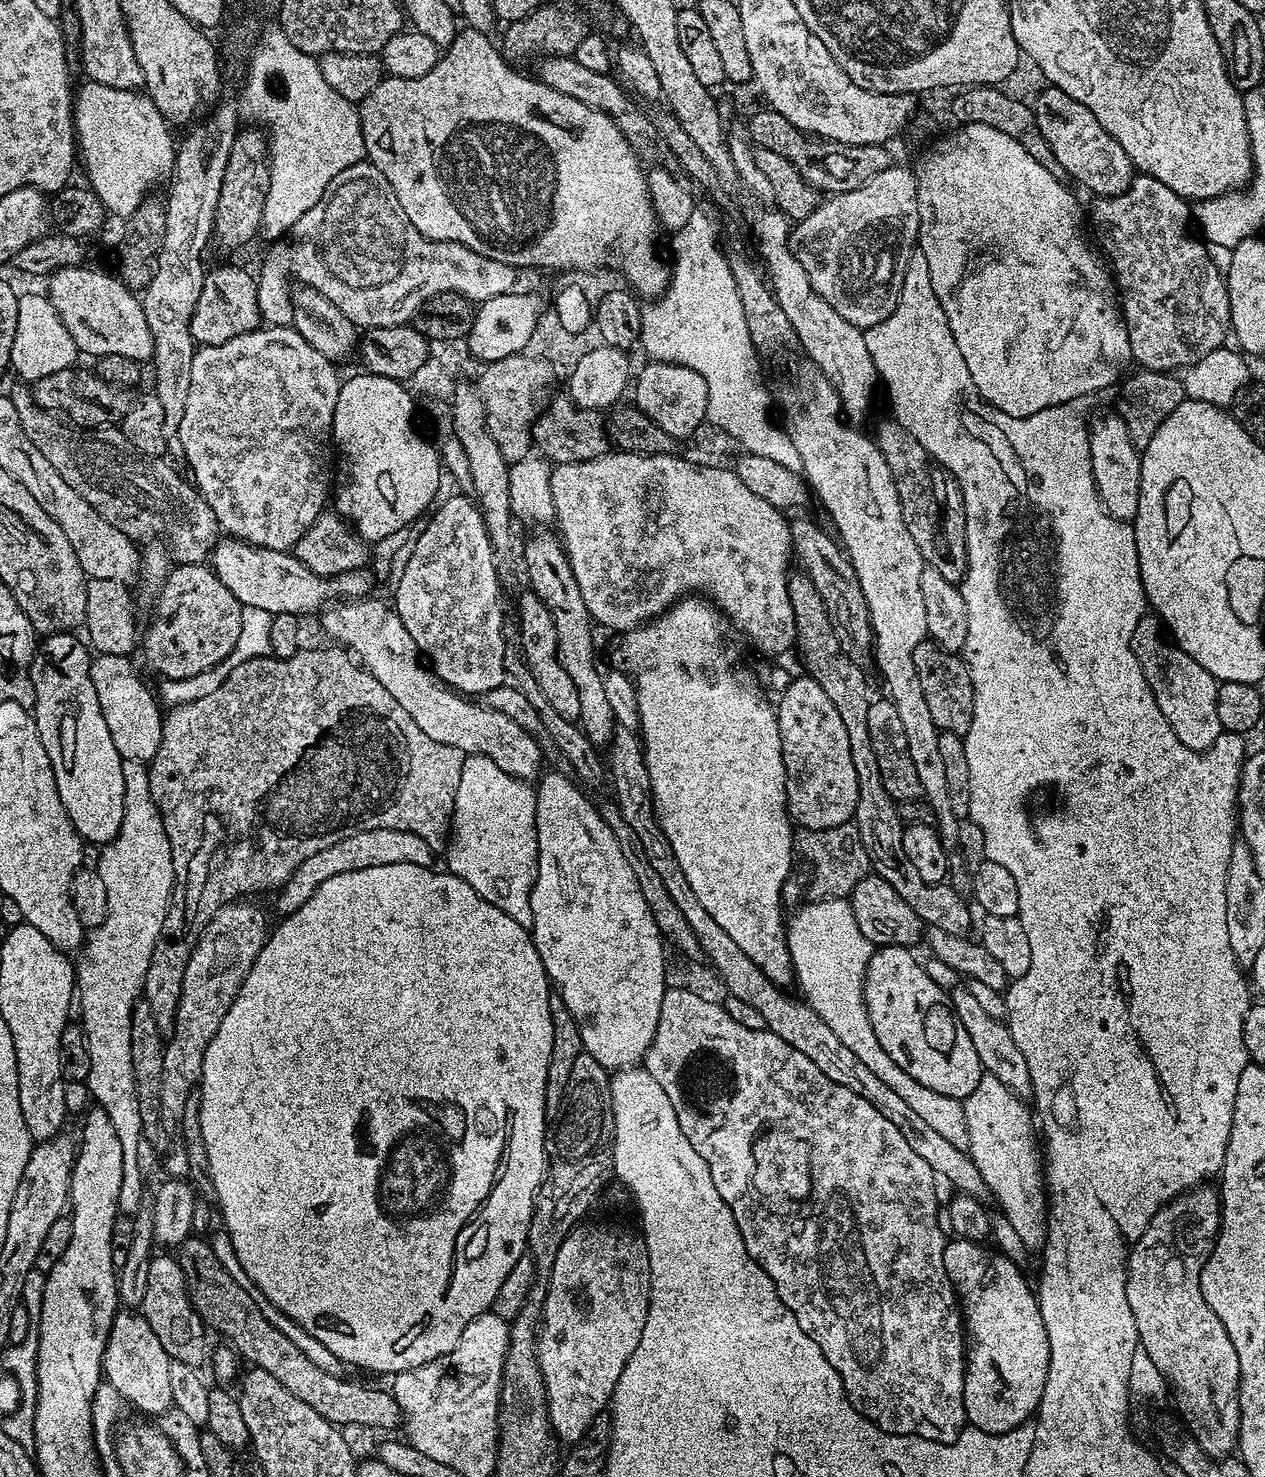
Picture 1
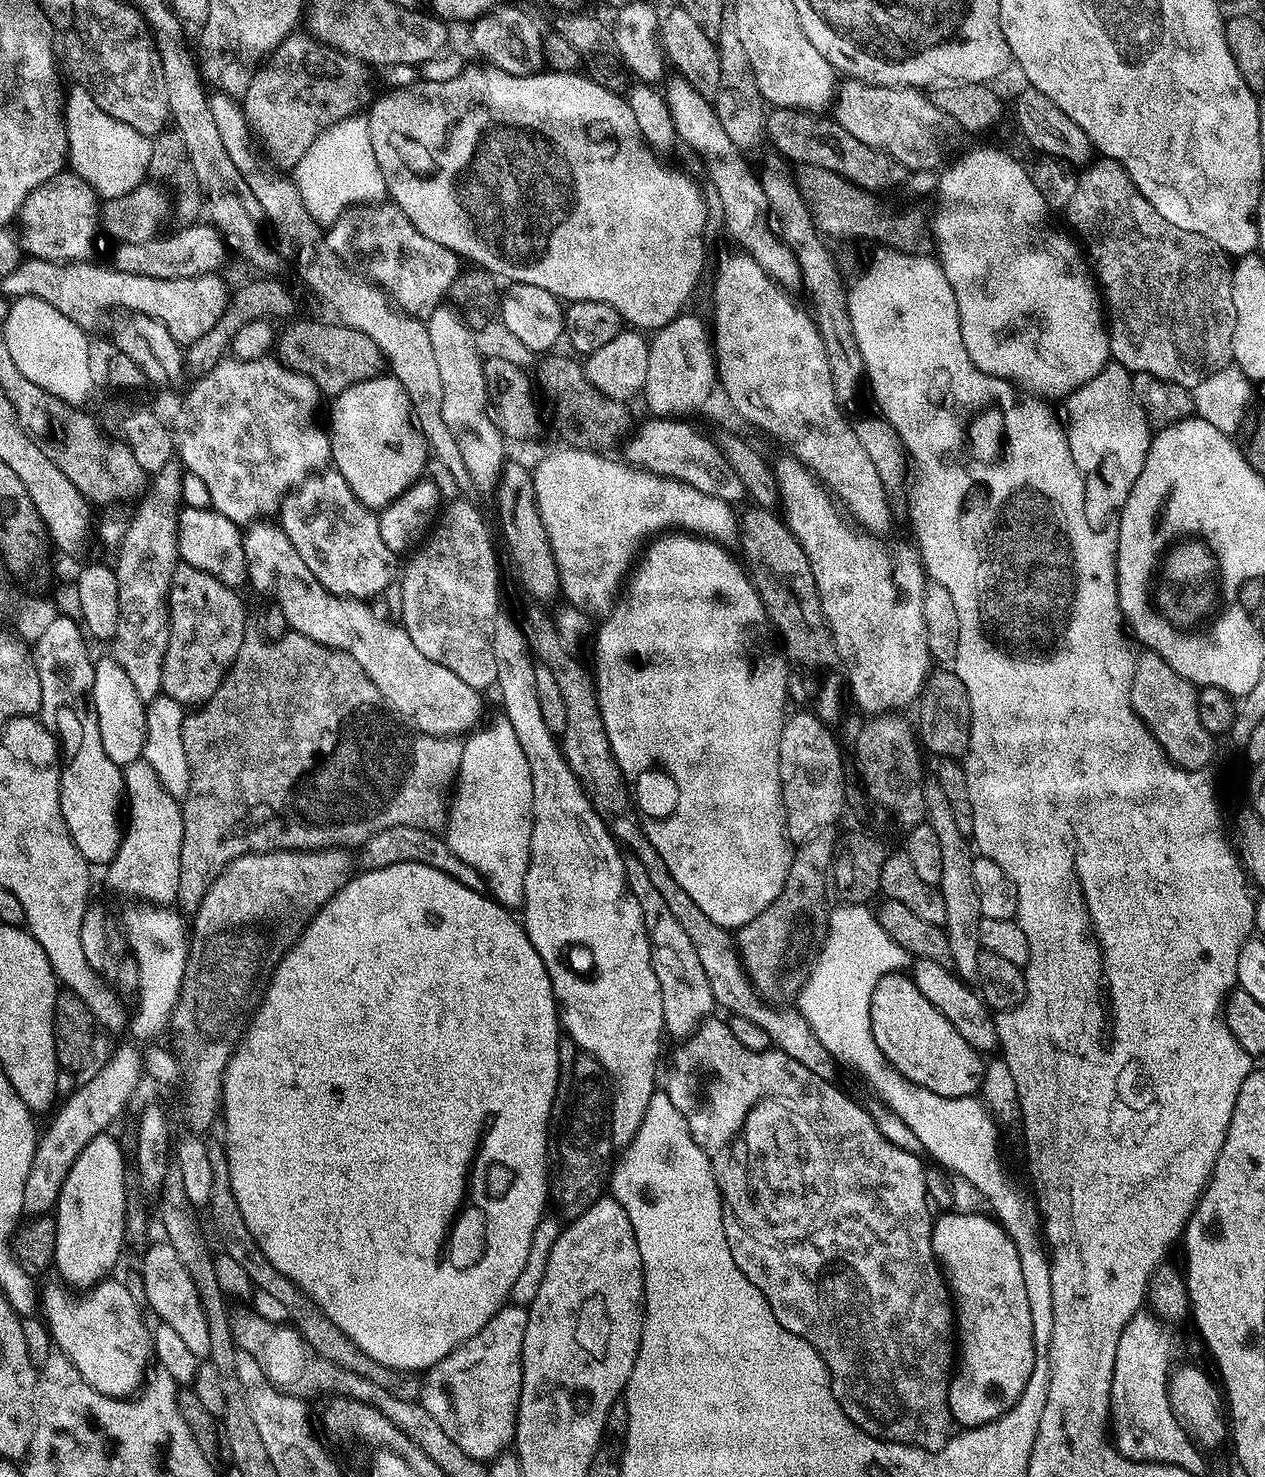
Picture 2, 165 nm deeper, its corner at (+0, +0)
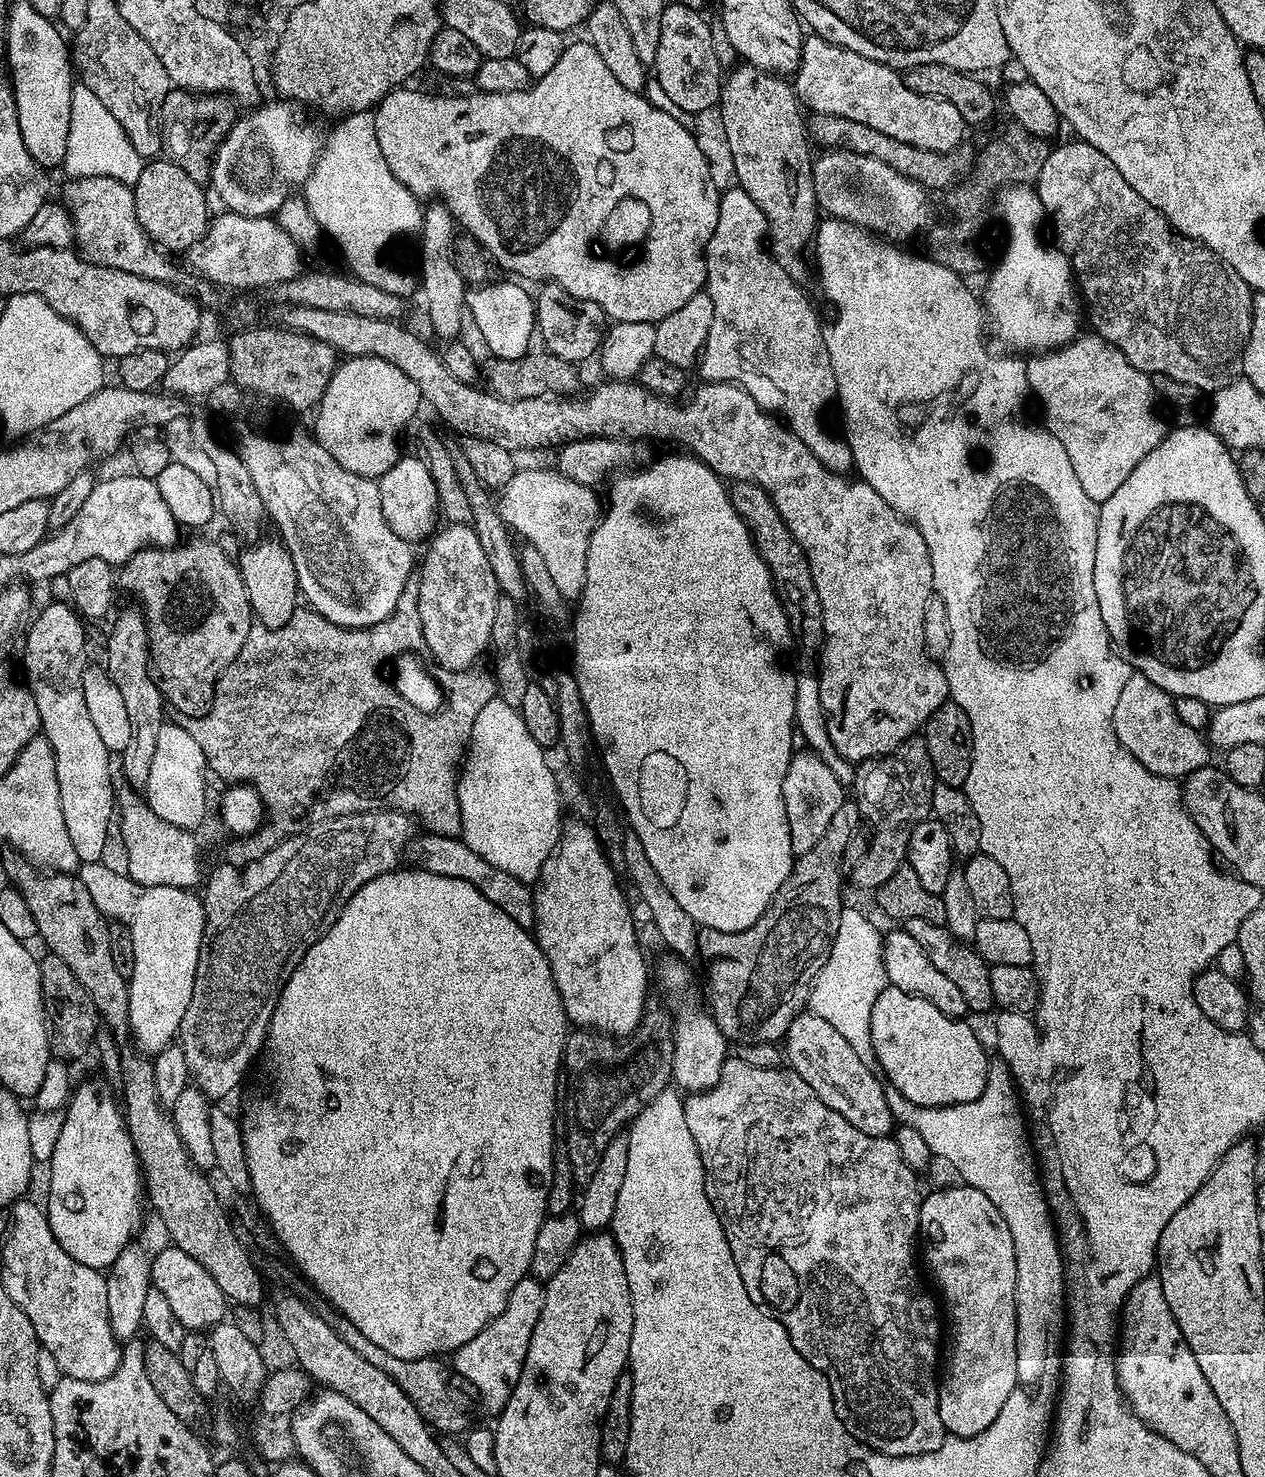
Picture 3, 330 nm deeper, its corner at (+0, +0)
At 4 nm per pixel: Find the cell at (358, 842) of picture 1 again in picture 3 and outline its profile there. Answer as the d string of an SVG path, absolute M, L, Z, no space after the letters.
M433 832L417 835L407 846L406 860L407 863L408 860L412 863L409 865L413 869L421 872L442 874L442 878L462 878L462 882L470 882L483 896L490 898L490 902L494 902L494 906L498 906L502 910L502 914L510 914L510 918L514 918L514 922L518 922L518 926L529 930L535 929L533 889L529 885L523 884L518 878L514 878L514 874L506 874L506 870L498 870L498 866L490 866L490 862L486 862L486 858L478 858L478 854L474 854L474 850L470 850L470 846L466 846L463 839L455 836L439 836Z

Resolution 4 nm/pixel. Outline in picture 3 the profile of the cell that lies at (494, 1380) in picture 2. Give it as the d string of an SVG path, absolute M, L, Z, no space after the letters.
M529 1274L524 1276L514 1290L510 1290L502 1314L498 1314L461 1348L457 1348L450 1364L464 1380L469 1380L480 1395L480 1404L486 1411L498 1414L512 1396L512 1385L518 1382L522 1366L526 1362L526 1350L530 1346L530 1334L538 1326L538 1314L542 1314L545 1285Z

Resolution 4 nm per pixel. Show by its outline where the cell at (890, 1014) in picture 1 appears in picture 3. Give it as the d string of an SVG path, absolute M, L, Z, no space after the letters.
M884 988L874 998L874 1010L870 1010L872 1049L883 1079L918 1108L974 1102L986 1090L990 1056L984 1053L983 1042L968 1022L942 1014L938 1006L914 994Z

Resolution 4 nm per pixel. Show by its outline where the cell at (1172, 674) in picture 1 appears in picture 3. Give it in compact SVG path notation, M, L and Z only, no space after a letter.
M1133 671L1132 676L1126 678L1126 686L1122 686L1122 695L1114 706L1112 725L1122 747L1130 750L1130 754L1134 754L1134 758L1138 758L1138 762L1155 776L1183 778L1194 770L1209 767L1210 745L1207 739L1190 730L1190 726L1178 718L1176 702L1170 693L1154 686L1150 678L1138 671Z

